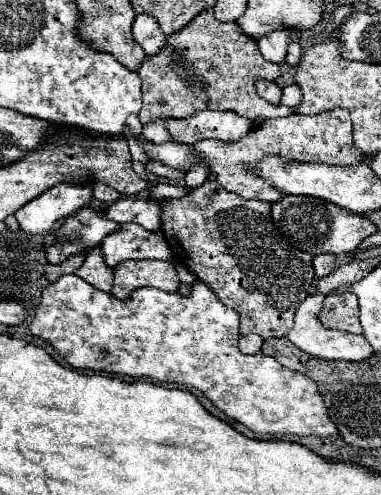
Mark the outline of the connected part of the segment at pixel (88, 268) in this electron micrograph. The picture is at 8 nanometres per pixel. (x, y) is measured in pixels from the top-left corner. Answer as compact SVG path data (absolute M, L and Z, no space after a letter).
M98 246L92 248L92 252L86 256L84 264L76 270L76 276L102 292L112 292L112 268L106 268Z

